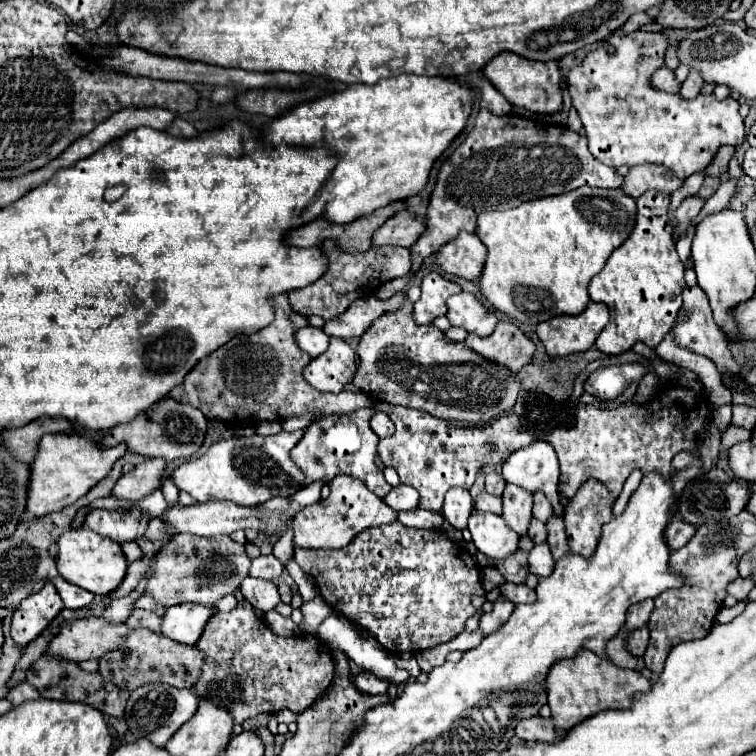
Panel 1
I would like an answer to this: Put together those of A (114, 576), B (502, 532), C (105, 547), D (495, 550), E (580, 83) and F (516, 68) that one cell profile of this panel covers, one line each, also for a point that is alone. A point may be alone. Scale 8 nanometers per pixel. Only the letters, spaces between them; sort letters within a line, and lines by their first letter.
A C
B D
E
F

